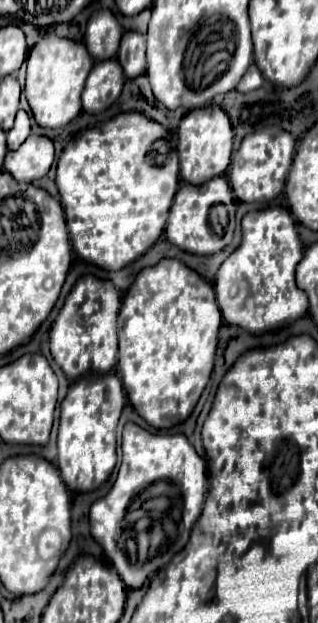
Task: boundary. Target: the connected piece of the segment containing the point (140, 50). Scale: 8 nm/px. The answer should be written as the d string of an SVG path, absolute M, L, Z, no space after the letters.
M137 31L123 33L117 61L121 63L127 79L135 79L143 75L145 73L145 35Z

